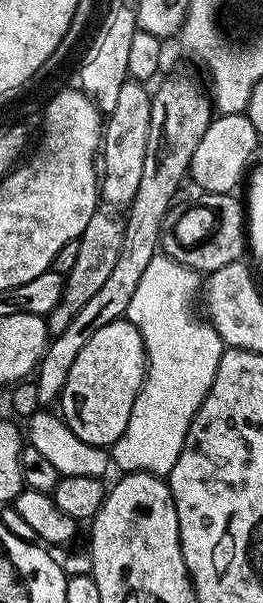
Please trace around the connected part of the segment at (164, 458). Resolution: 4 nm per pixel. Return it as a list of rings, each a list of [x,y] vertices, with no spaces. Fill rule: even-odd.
[[[159,253],[152,257],[152,261],[148,261],[148,269],[144,269],[144,274],[140,276],[140,285],[136,285],[136,294],[132,297],[132,301],[128,301],[125,318],[129,319],[132,325],[136,325],[144,341],[146,376],[140,393],[132,405],[132,417],[128,417],[124,433],[112,448],[112,463],[115,468],[119,467],[119,472],[146,471],[159,477],[169,476],[171,469],[176,465],[176,457],[180,457],[180,449],[184,445],[184,437],[188,433],[190,422],[212,389],[212,381],[220,365],[224,344],[209,322],[201,318],[198,320],[194,316],[193,303],[197,295],[199,298],[199,272]]]

